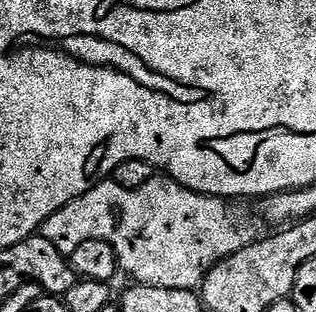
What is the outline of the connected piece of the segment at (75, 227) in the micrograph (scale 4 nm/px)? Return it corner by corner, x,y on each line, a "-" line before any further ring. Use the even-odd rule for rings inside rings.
157,175
145,183
140,189
121,187
114,183
94,185
85,195
73,199
73,203
65,203
61,211
49,215
45,219
41,236
49,239
57,251
69,255
81,247
81,243
89,243
89,239
101,239
113,247
120,270
128,273
132,282
141,285
152,285
162,289
198,290
203,284
205,275
217,263
221,263
229,255
241,251
258,241
261,236
261,221
254,212
246,213
238,209
238,204
228,203
222,197
210,197
192,189
186,189
181,183
166,175

